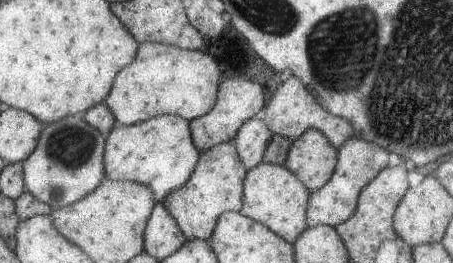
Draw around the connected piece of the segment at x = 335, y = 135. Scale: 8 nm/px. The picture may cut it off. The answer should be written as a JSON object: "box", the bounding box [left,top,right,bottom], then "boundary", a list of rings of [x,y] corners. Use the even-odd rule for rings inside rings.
{"box":[258,75,354,149],"boundary":[[[289,75],[273,91],[269,102],[262,108],[258,116],[265,121],[272,134],[287,137],[291,141],[307,129],[317,129],[322,135],[325,135],[334,149],[338,149],[345,140],[354,134],[348,120],[325,110],[313,94],[305,88],[305,85],[293,75]]]}

